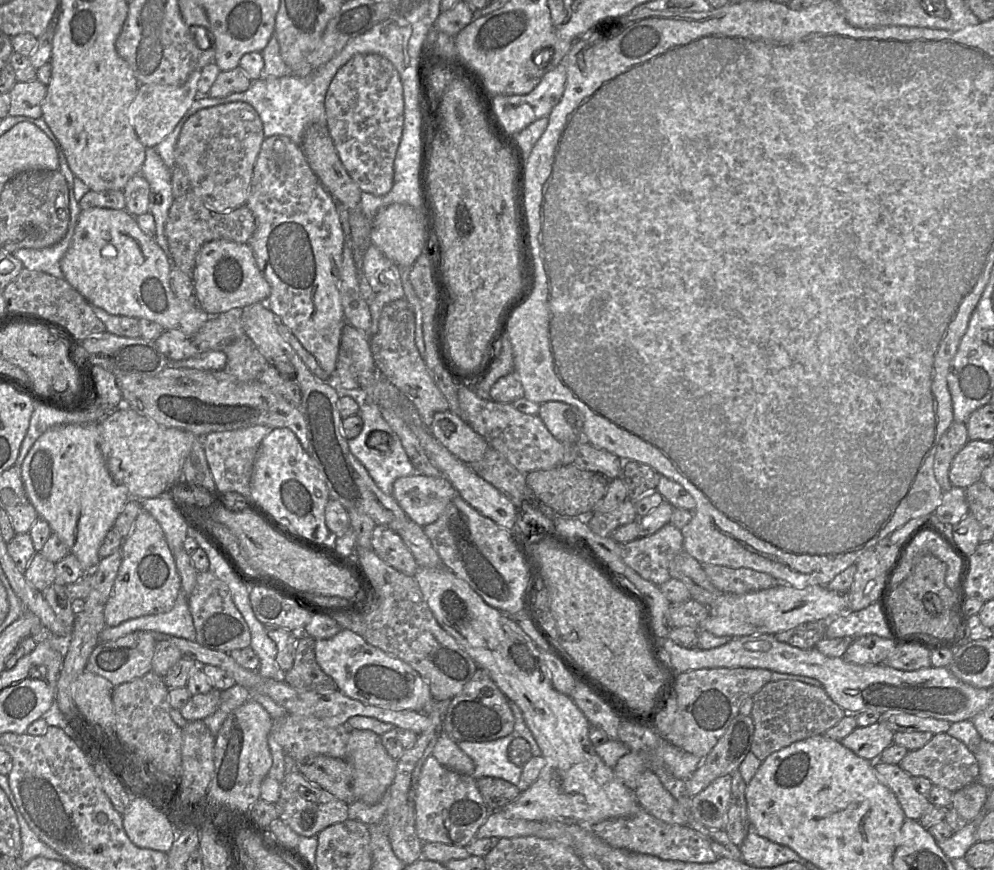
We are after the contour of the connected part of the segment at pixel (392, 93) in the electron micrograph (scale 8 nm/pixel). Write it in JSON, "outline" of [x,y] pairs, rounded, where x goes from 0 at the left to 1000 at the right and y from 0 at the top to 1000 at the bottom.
{"outline":[[[359,62],[335,90],[327,114],[329,146],[349,198],[363,220],[390,223],[396,211],[396,185],[406,146],[406,111],[402,86],[395,74],[379,62]]]}

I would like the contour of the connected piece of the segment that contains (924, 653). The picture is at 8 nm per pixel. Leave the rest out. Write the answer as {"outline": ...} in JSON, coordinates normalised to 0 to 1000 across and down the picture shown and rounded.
{"outline":[[[918,738],[898,740],[900,745],[885,763],[908,771],[922,771],[937,766],[937,749],[929,741]]]}

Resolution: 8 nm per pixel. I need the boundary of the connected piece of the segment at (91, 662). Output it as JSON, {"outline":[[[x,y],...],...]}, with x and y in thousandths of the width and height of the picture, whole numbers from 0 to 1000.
{"outline":[[[136,725],[117,736],[100,738],[88,759],[86,771],[107,779],[115,789],[144,777],[153,771],[153,756],[157,741],[155,728],[157,726]]]}

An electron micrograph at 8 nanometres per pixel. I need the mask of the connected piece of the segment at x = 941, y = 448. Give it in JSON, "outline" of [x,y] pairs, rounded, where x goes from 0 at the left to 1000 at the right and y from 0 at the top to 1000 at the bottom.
{"outline":[[[959,484],[949,498],[940,525],[940,545],[948,564],[954,564],[959,560],[955,551],[957,532],[974,506],[973,490],[969,486]]]}

